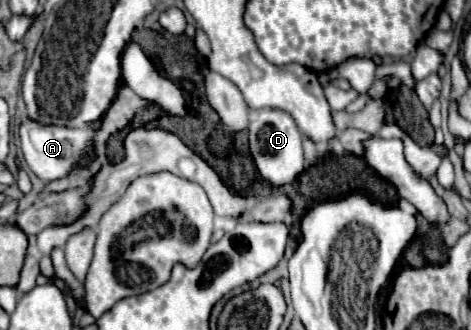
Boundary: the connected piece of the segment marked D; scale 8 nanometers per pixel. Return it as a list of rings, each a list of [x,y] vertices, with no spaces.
[[[261,108],[251,114],[249,152],[253,156],[253,162],[259,170],[259,174],[275,186],[293,184],[293,180],[305,170],[301,132],[299,132],[293,116],[289,116],[287,112],[281,112],[277,108]]]

